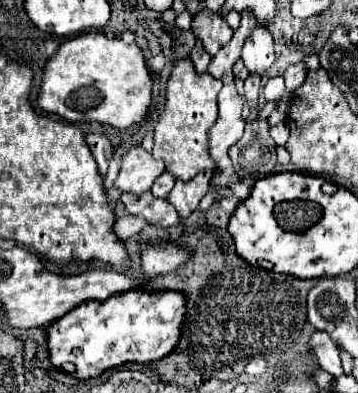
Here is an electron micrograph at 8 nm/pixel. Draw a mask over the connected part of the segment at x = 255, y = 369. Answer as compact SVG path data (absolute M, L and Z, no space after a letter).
M254 356L250 358L249 363L245 367L245 372L252 376L257 376L266 371L266 361L262 356Z

